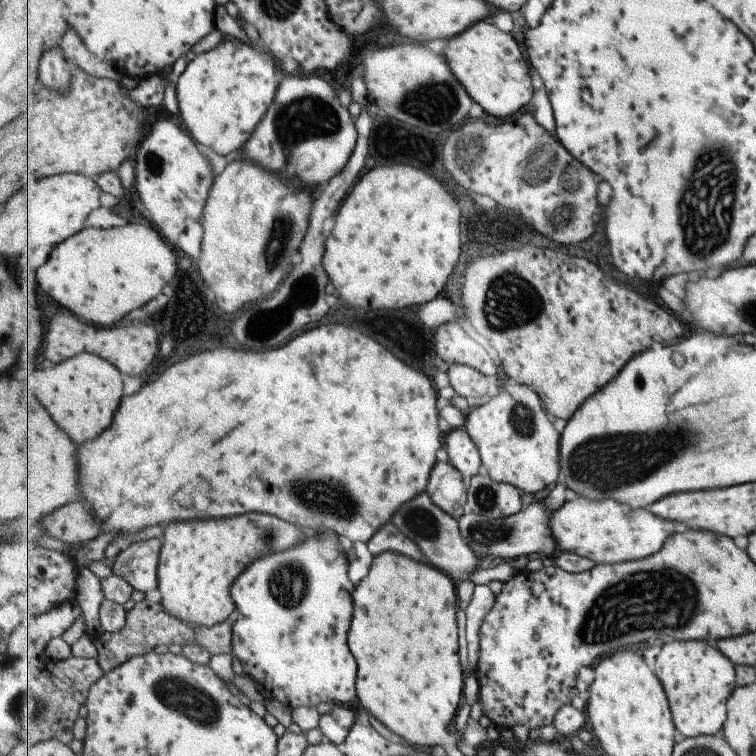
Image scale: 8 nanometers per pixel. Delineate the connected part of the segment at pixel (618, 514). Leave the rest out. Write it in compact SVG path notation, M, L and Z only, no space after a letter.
M579 496L567 501L552 514L551 526L557 539L558 552L555 556L571 551L598 565L636 561L655 555L673 534L682 530L682 527L657 516L649 508L632 509L613 499L593 501Z

